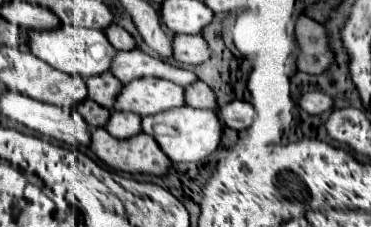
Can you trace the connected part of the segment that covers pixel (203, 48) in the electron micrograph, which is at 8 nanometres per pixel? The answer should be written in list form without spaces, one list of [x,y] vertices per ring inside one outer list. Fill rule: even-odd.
[[[174,35],[172,37],[172,59],[188,65],[200,65],[210,57],[208,43],[200,35]]]

